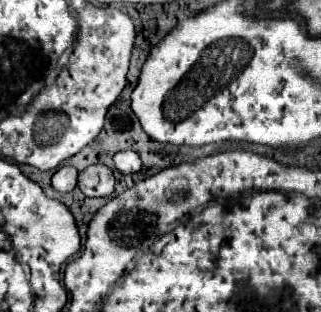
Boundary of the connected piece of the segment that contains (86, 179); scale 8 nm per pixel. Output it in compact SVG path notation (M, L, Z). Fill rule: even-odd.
M93 164L79 174L79 188L85 196L91 198L111 196L113 186L115 186L113 172L105 164Z

